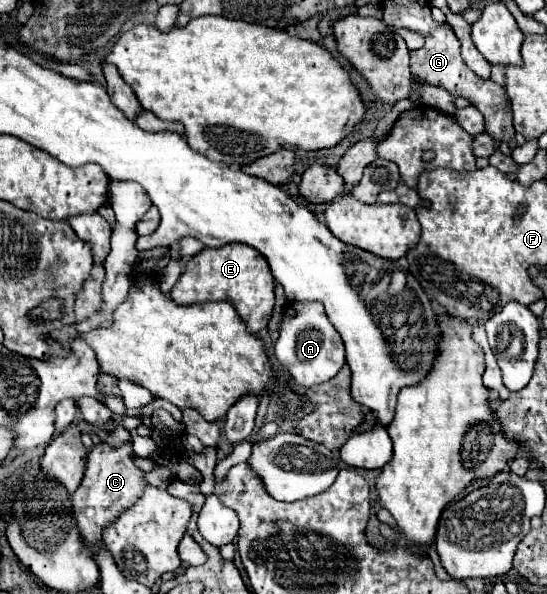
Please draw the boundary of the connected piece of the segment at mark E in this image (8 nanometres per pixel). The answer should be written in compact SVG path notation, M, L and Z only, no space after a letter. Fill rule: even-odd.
M229 243L219 249L203 249L185 263L179 281L171 289L171 299L177 305L195 305L207 301L229 301L237 309L239 317L247 323L251 333L259 333L267 327L271 309L275 303L275 281L265 257L249 245Z

